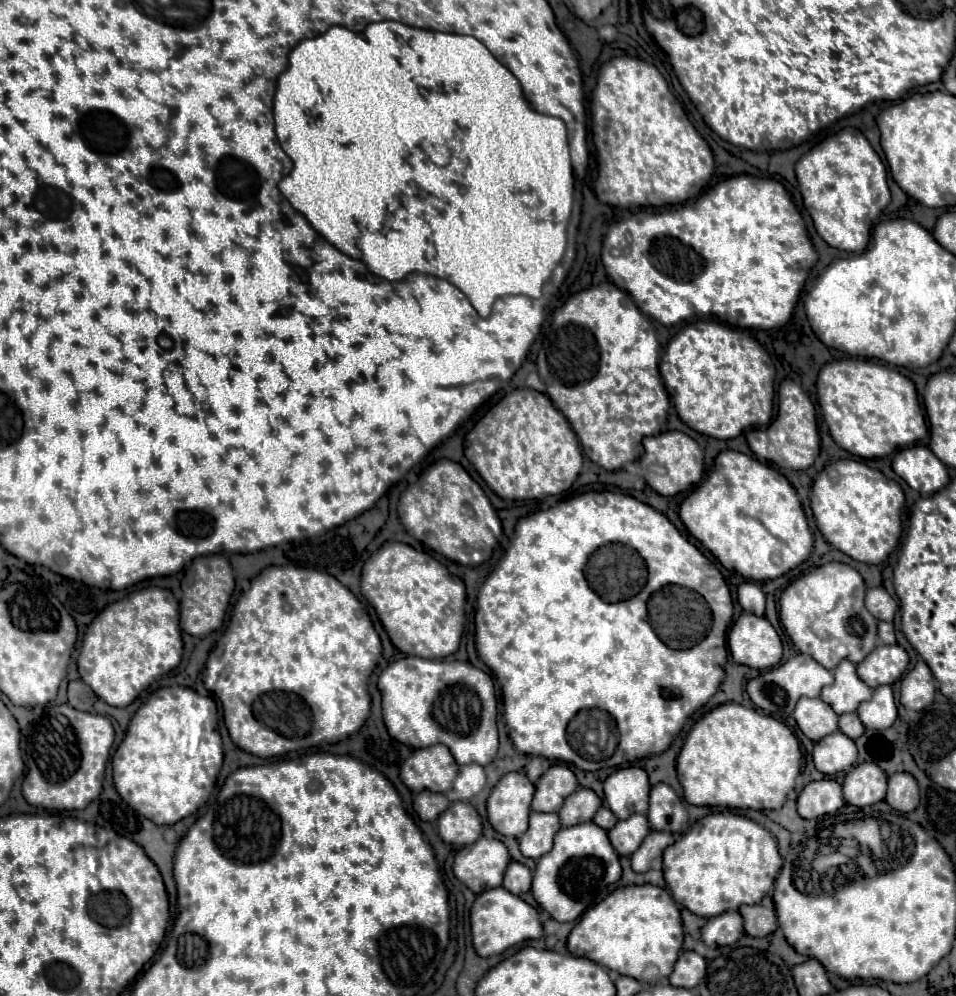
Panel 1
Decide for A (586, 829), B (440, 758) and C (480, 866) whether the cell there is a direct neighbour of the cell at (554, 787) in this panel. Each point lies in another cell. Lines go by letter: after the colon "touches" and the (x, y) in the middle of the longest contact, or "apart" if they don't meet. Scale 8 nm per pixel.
A: apart
B: apart
C: apart

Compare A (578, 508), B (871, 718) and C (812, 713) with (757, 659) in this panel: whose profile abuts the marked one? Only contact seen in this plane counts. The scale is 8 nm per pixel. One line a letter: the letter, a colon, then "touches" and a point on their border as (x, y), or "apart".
A: touches (727, 645)
B: apart
C: apart

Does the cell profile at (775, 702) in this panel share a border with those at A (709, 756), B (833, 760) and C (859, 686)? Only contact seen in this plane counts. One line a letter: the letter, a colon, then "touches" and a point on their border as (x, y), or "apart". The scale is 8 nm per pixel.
A: touches (768, 714)
B: apart
C: touches (828, 684)

